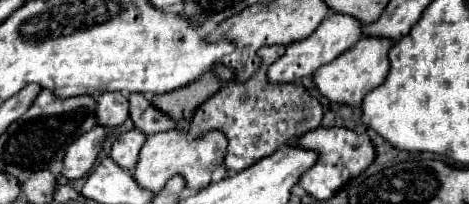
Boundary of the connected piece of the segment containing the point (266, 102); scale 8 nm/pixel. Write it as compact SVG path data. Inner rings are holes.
M267 46L259 50L259 70L245 82L245 84L235 84L231 78L223 72L221 76L225 78L223 88L211 96L199 110L195 112L191 124L189 124L189 134L193 138L199 138L211 130L219 130L227 136L227 154L225 154L225 166L229 170L243 170L259 162L261 158L273 154L277 148L293 140L297 134L305 134L309 130L315 130L321 124L323 108L317 98L309 96L301 84L269 84L267 82L267 68L271 62L275 62L281 54L285 52L283 46Z

